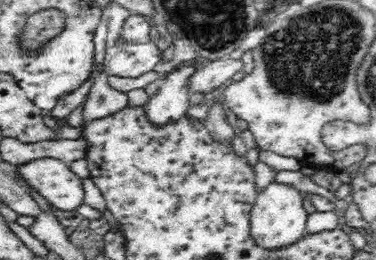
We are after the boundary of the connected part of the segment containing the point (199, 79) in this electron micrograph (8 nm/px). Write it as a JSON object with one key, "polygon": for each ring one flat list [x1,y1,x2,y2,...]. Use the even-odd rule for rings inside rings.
{"polygon":[[221,58,208,62,197,69,197,73,189,81,189,91,192,93,209,93,219,90,230,83,231,77,239,71,243,71,245,61,243,59]]}

